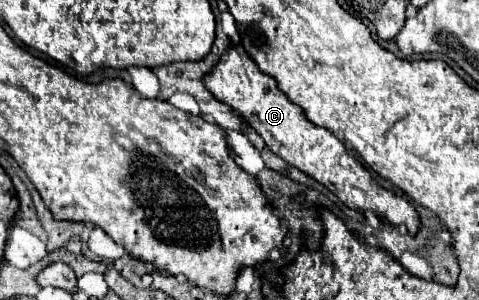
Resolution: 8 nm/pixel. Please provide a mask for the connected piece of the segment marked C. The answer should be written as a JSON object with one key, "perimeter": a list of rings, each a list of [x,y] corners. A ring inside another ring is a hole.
{"perimeter":[[[232,46],[230,50],[226,50],[222,60],[204,78],[204,84],[216,100],[234,108],[254,128],[274,154],[326,186],[348,208],[362,214],[370,210],[376,216],[386,218],[386,222],[390,222],[392,226],[404,226],[412,236],[416,236],[416,232],[420,230],[420,216],[414,204],[380,186],[364,168],[364,164],[356,156],[348,154],[344,142],[340,142],[330,130],[312,124],[306,118],[304,110],[286,98],[276,80],[264,74],[256,66],[256,62],[242,50],[242,46]]]}

